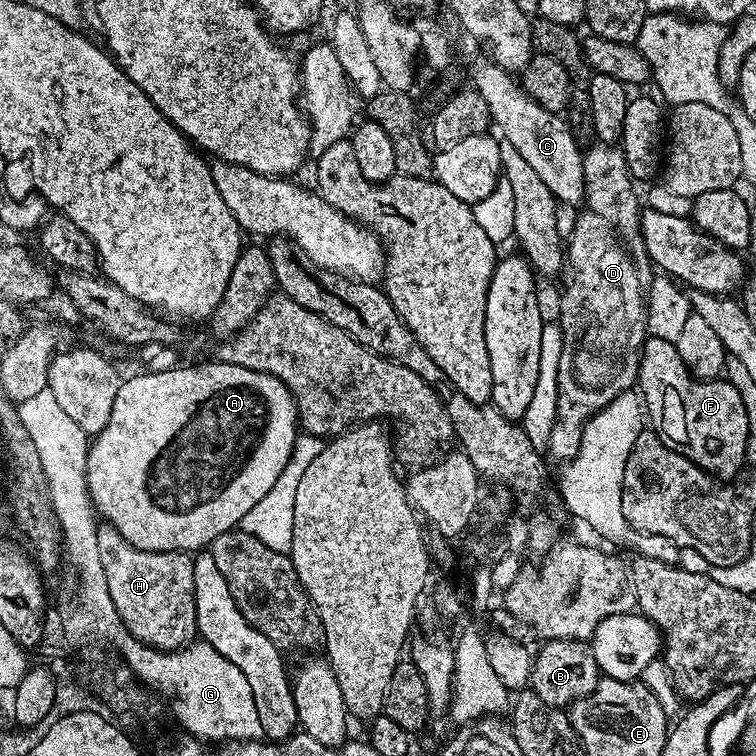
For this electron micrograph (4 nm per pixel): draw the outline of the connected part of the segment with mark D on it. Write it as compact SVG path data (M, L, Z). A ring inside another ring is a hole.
M597 143L596 148L587 149L584 155L585 168L585 196L584 205L579 209L580 217L576 220L576 225L572 228L572 237L566 240L566 276L568 272L568 281L564 284L564 297L560 300L560 317L558 323L560 325L560 333L562 334L562 358L558 358L558 378L556 379L556 424L550 430L550 438L546 445L546 452L549 457L560 460L559 462L567 462L576 457L582 442L582 434L584 433L584 425L603 410L606 406L610 406L610 402L614 402L614 398L618 398L624 392L633 391L637 387L640 379L640 354L644 351L644 341L648 339L648 300L649 292L654 281L654 265L652 259L648 256L646 250L646 242L642 238L642 230L640 229L640 214L642 211L642 200L636 197L634 181L632 175L628 172L628 163L624 157L623 147L613 146L611 144Z

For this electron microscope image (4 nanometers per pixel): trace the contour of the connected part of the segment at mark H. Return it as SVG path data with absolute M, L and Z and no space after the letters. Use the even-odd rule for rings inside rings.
M114 530L98 531L98 550L102 554L102 566L106 570L106 586L110 590L110 598L114 602L114 606L118 610L118 614L122 618L122 622L126 626L126 630L130 630L130 634L134 634L134 638L138 638L144 644L149 644L152 648L158 648L161 652L175 652L185 646L193 643L196 631L196 595L194 594L194 566L192 565L193 557L186 552L147 552L141 548L136 548L130 542L126 542L126 538L122 538Z

